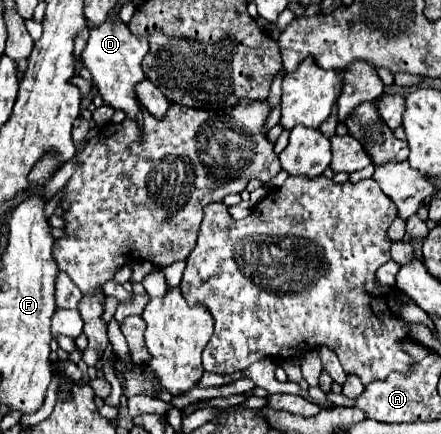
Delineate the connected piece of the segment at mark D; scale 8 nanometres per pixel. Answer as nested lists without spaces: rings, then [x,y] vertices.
[[[107,16],[103,24],[91,28],[87,46],[81,54],[81,60],[89,68],[93,82],[99,88],[99,94],[103,96],[105,104],[125,110],[125,114],[133,120],[139,120],[139,124],[143,122],[143,118],[141,118],[141,106],[135,96],[135,84],[145,76],[141,70],[141,60],[147,54],[147,50],[149,42],[145,36],[143,38],[133,36],[129,26],[119,16]]]

